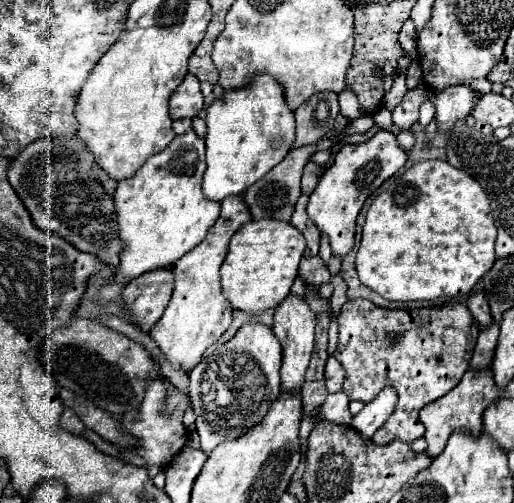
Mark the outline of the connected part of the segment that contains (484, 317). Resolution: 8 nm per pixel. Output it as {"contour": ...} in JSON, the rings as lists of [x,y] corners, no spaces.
{"contour":[[[476,292],[468,298],[468,310],[472,312],[474,320],[478,322],[480,328],[488,328],[492,324],[492,316],[488,312],[488,302],[484,300],[484,292]]]}

